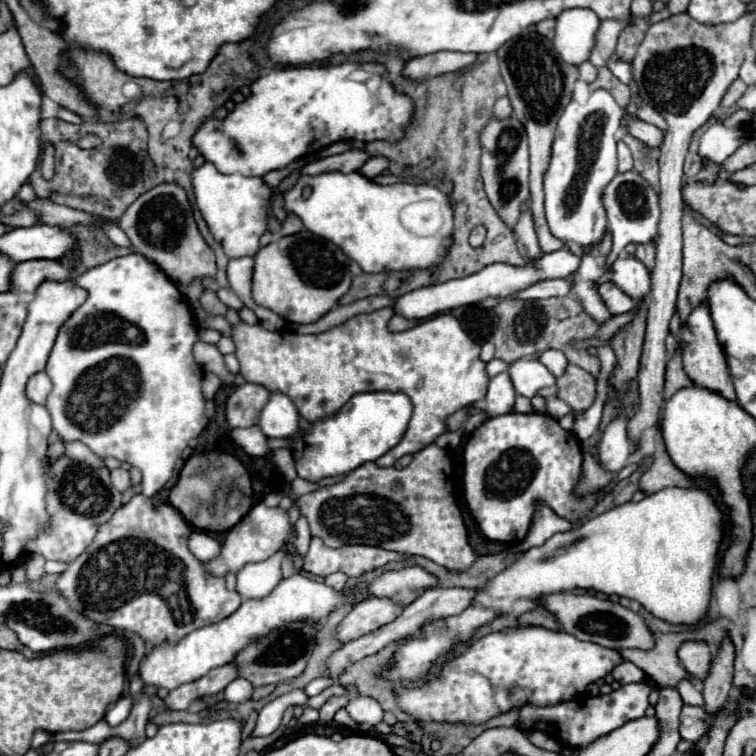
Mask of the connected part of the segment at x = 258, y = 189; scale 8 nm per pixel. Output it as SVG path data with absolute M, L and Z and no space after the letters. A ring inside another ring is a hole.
M210 161L192 169L192 187L196 195L196 207L200 209L212 237L222 245L228 257L254 255L260 249L260 237L268 229L268 209L274 189L264 183L262 177L222 175Z

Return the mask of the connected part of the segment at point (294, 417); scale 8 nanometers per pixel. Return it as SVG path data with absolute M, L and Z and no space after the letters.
M270 393L268 403L264 405L258 421L266 437L292 437L300 431L298 411L284 393Z

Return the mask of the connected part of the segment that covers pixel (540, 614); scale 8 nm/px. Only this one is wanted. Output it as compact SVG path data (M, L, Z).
M536 607L534 611L520 615L520 625L542 625L542 627L558 629L558 621L548 611L544 611L542 607Z

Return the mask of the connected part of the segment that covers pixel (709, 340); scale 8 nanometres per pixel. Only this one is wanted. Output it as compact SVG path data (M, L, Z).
M700 303L698 307L692 309L692 313L680 325L680 331L678 331L676 337L678 337L678 347L680 347L684 371L692 379L692 383L696 383L700 387L706 387L706 389L712 389L712 391L718 391L726 399L736 399L734 385L732 385L732 379L728 375L728 365L726 365L726 359L724 359L724 351L722 351L722 347L716 339L712 319L710 319L708 307L704 303Z

